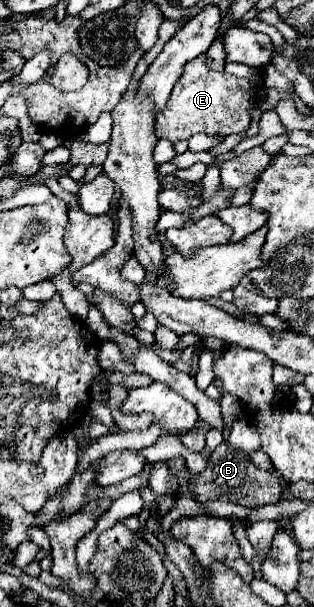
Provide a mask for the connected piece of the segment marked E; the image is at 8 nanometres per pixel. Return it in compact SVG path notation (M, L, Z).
M206 53L188 61L184 65L184 71L182 71L178 83L172 89L166 111L162 111L162 115L158 115L155 119L156 137L176 143L182 139L190 139L196 133L226 137L232 133L246 131L252 121L250 109L256 109L260 103L260 97L262 97L262 93L258 93L262 87L260 69L254 67L252 73L254 73L256 81L236 79L236 77L228 75L226 71L216 71L208 65Z

